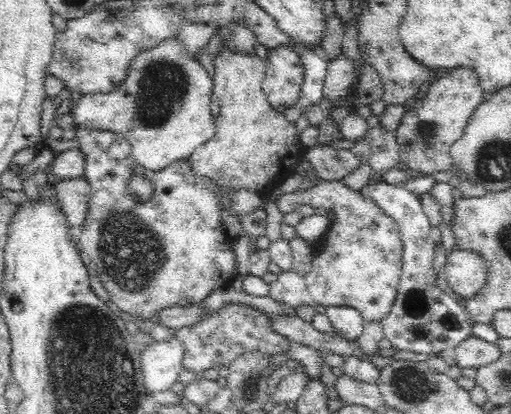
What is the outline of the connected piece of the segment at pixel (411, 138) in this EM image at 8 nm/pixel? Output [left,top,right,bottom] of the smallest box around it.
[396,67,487,175]

